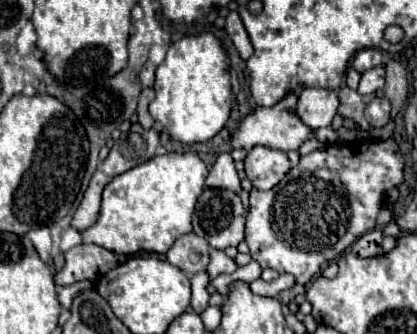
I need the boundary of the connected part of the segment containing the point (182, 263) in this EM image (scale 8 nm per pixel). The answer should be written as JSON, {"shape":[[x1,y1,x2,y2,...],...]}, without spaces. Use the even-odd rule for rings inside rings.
{"shape":[[188,233,188,235,182,235,172,245,166,257,168,257,168,263,172,263,174,267,186,271,188,275,196,275,200,271,206,271,210,263,210,245,204,237,196,233]]}

